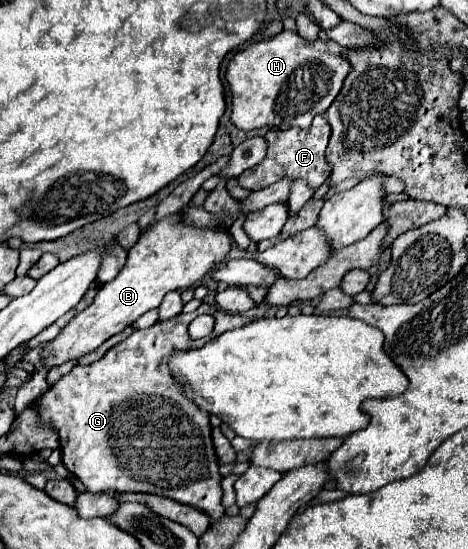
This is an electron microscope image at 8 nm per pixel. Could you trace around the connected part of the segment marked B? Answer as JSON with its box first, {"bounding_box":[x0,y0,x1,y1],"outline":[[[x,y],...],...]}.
{"bounding_box":[41,213,231,367],"outline":[[[175,213],[149,227],[147,233],[139,237],[139,241],[129,249],[127,263],[121,273],[111,283],[101,285],[93,303],[77,313],[69,325],[41,351],[43,365],[59,367],[71,359],[81,359],[83,355],[95,351],[109,337],[129,327],[145,311],[159,307],[169,291],[191,287],[227,257],[231,251],[231,239],[225,229],[195,229],[183,223],[183,215]]]}

